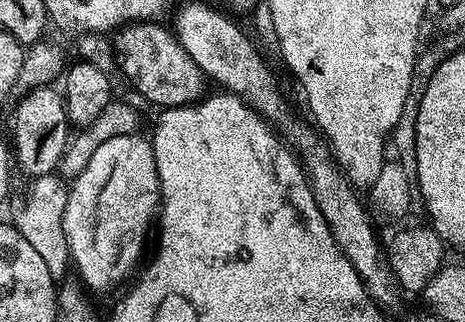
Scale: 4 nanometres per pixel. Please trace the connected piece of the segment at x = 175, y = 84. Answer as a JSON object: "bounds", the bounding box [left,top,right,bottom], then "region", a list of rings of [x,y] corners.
{"bounds":[113,20,205,107],"region":[[[138,20],[118,27],[113,34],[115,64],[118,73],[127,77],[128,87],[145,98],[152,107],[190,106],[204,97],[205,75],[185,52],[170,29],[158,26],[155,20]]]}

